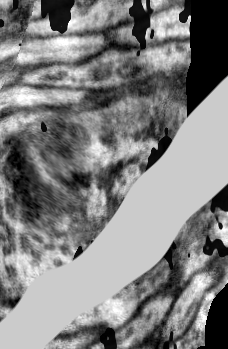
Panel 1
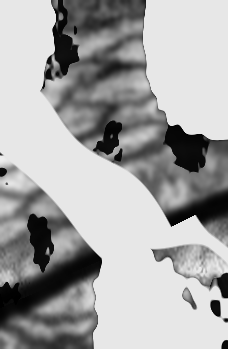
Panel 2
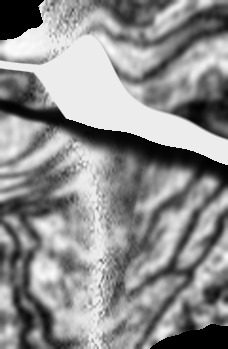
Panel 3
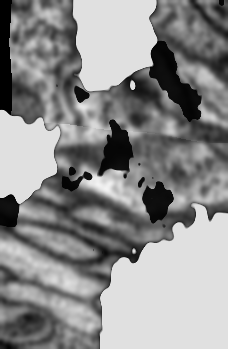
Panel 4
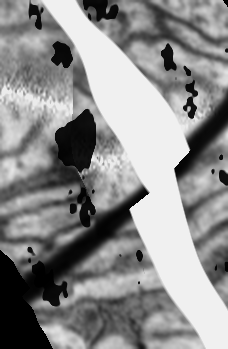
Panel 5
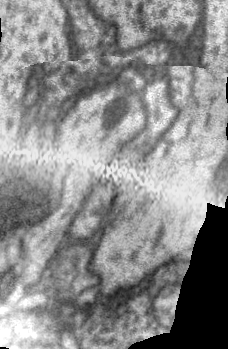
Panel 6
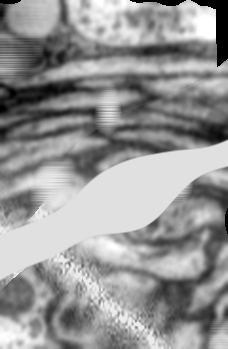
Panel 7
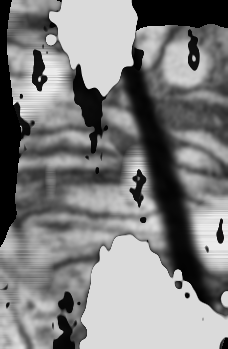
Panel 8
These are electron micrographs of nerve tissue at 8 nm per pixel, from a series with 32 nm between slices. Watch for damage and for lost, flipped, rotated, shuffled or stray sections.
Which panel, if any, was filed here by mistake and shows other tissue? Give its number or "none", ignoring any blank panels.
6

